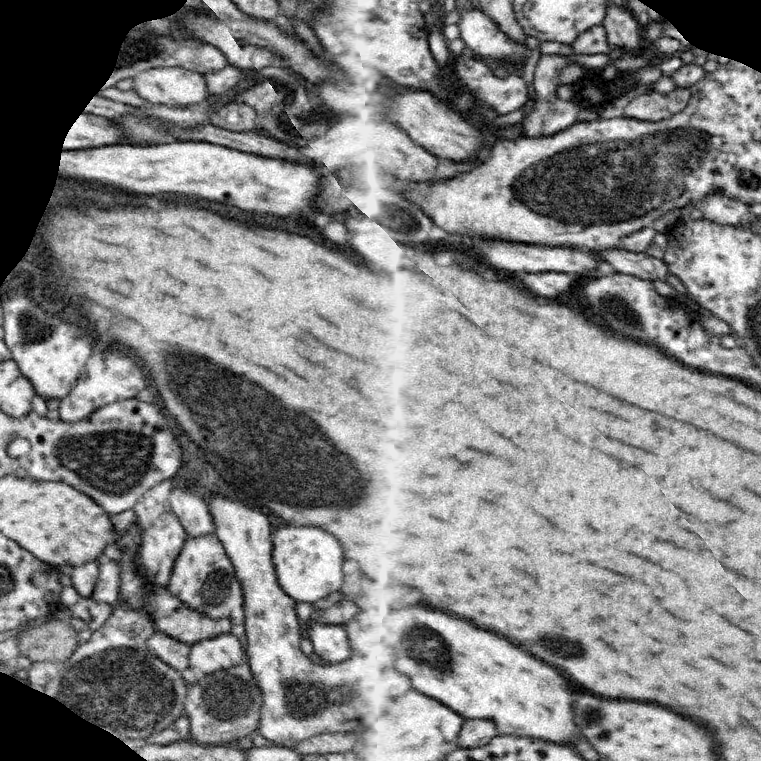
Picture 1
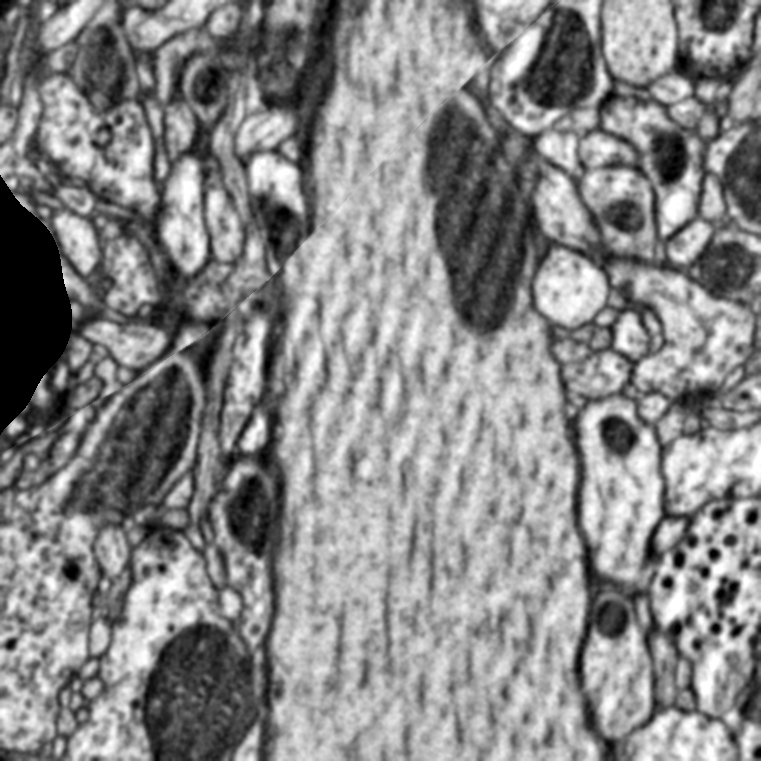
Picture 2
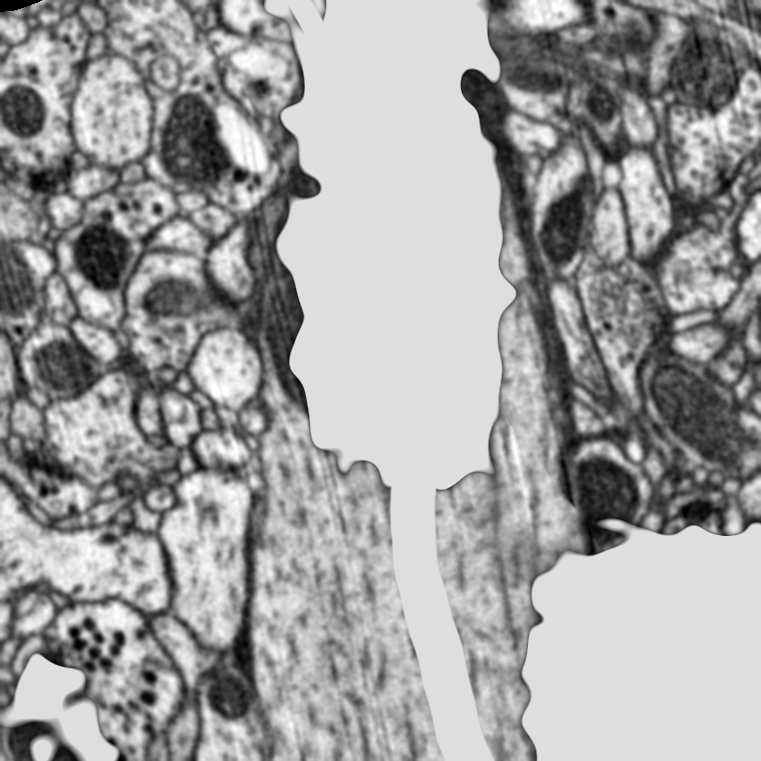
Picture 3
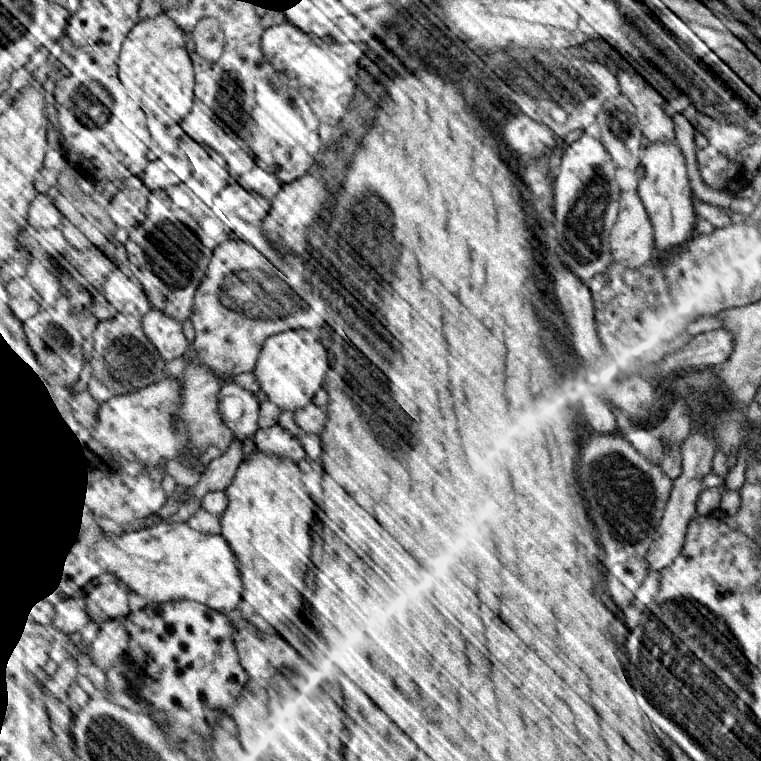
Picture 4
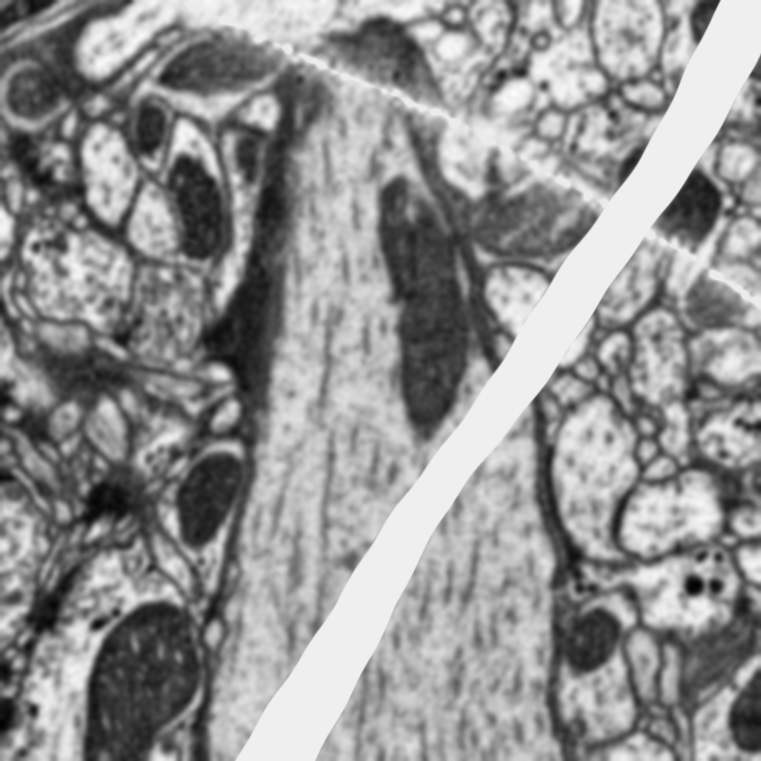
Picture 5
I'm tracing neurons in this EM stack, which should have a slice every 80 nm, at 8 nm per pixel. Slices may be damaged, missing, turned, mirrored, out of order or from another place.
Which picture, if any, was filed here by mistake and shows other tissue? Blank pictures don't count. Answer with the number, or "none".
none

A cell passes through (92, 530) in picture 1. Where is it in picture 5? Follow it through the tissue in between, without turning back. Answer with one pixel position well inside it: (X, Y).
(626, 24)

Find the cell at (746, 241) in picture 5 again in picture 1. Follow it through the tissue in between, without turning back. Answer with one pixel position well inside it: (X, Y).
(172, 649)

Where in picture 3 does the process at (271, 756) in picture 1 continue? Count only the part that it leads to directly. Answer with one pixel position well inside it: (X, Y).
(27, 421)

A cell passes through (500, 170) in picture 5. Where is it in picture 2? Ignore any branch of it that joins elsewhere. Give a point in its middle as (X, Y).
(597, 150)

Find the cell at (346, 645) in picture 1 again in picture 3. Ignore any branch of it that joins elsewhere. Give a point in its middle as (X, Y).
(182, 415)

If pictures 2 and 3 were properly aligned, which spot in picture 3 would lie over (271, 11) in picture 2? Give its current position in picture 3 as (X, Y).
(530, 30)

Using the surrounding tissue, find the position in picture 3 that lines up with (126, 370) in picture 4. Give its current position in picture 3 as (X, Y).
(60, 370)

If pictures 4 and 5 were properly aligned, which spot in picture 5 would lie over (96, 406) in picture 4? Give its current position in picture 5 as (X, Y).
(756, 342)

